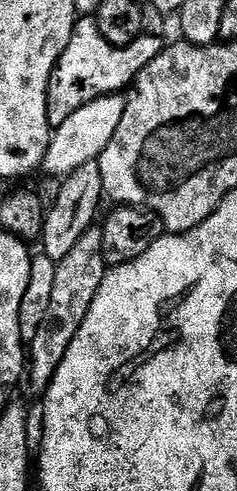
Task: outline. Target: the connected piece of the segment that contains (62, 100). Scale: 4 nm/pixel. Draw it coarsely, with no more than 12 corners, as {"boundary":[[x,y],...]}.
{"boundary":[[93,18],[76,19],[47,91],[52,129],[134,85],[165,47],[118,48]]}

